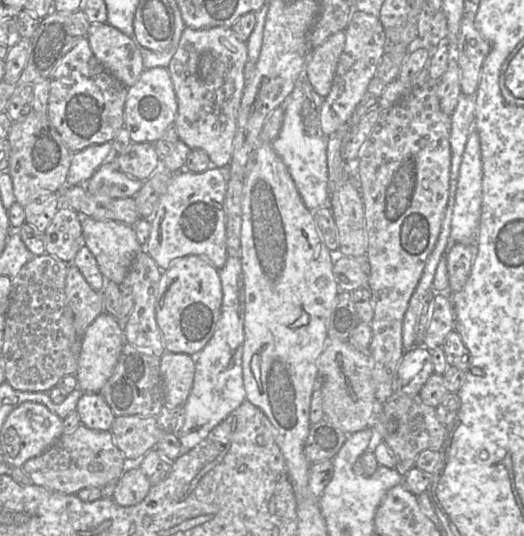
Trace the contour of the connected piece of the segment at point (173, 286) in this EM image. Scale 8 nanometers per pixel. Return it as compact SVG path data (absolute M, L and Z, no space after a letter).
M198 255L181 257L162 271L155 316L166 351L197 356L215 331L222 298L219 270Z

